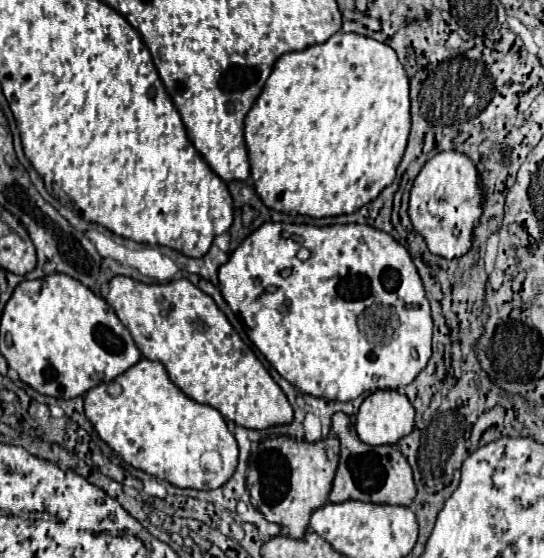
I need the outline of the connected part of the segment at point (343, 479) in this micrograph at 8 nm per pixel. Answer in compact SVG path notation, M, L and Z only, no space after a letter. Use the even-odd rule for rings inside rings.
M336 413L332 417L332 435L340 441L340 465L334 477L330 501L344 503L344 501L362 501L362 503L386 503L386 505L412 505L416 497L416 487L412 481L412 469L406 457L394 449L394 445L364 445L356 437L356 429L350 423L350 417L344 413Z

